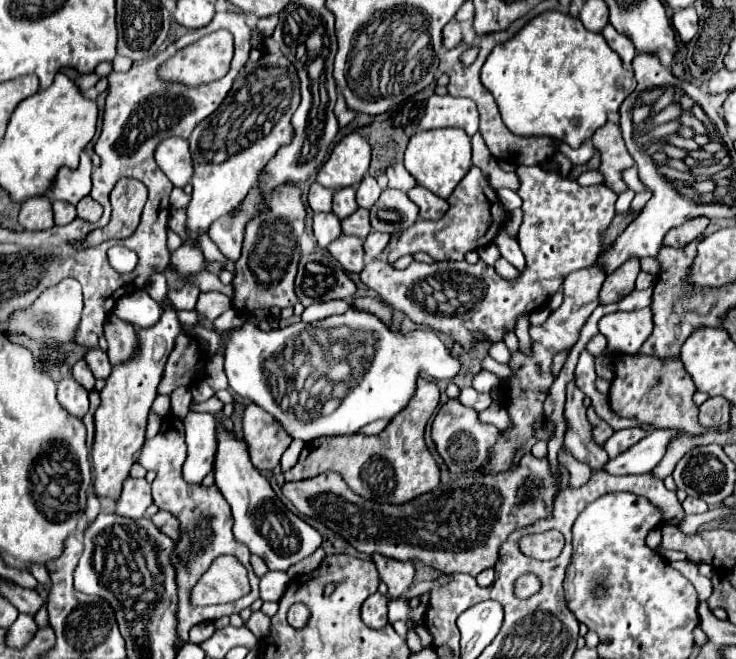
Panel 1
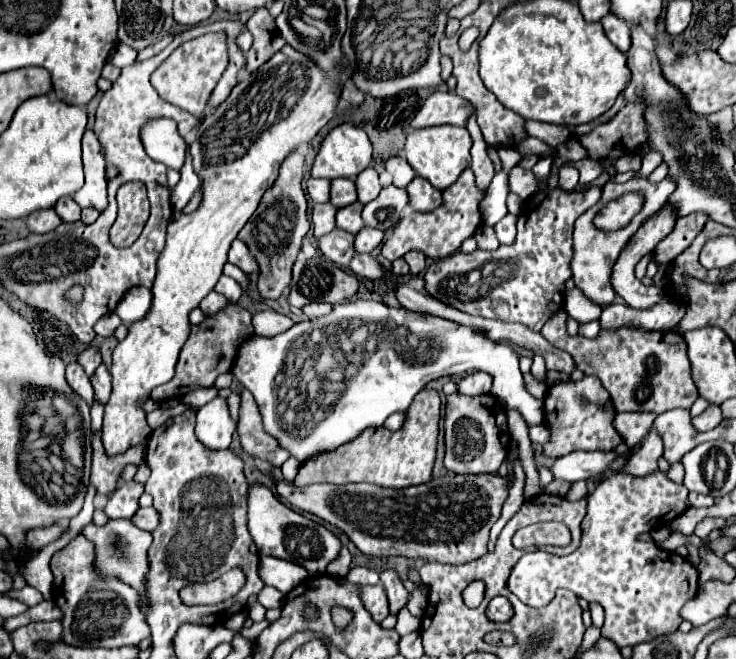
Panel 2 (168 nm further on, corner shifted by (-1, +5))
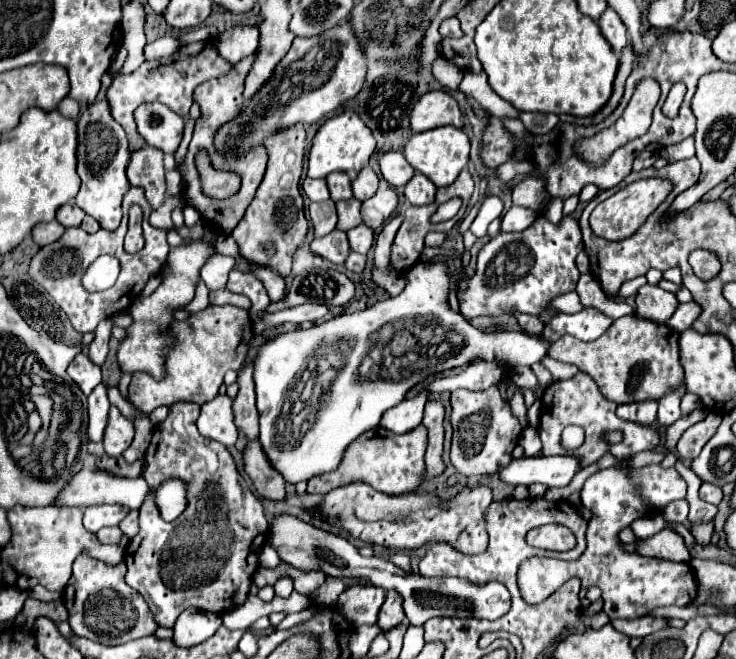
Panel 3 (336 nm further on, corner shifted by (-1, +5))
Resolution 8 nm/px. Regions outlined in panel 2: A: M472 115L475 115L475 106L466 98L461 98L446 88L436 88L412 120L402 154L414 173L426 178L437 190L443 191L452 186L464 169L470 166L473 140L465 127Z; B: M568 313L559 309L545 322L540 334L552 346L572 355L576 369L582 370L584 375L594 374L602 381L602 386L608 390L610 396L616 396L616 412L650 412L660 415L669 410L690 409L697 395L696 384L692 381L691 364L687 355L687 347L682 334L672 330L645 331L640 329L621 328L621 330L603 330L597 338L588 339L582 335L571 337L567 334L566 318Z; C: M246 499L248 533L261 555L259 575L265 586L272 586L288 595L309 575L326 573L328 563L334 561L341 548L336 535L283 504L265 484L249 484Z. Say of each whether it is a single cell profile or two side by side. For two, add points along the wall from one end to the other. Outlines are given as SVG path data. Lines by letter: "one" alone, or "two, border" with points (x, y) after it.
A: two, border (464, 127), (455, 124), (440, 124), (411, 129)
B: one
C: two, border (261, 557), (269, 555), (293, 561), (309, 574)

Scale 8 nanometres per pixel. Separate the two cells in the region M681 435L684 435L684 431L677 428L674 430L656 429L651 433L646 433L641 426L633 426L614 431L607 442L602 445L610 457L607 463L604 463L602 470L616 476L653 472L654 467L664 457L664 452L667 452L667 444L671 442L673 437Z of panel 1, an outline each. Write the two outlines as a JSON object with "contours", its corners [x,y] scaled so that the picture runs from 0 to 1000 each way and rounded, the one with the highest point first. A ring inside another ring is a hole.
{"contours":[[[[871,646],[848,649],[834,654],[818,678],[825,684],[829,695],[836,695],[837,690],[846,689],[846,684],[852,684],[853,678],[859,678],[868,668],[876,665],[878,660],[880,657]]],[[[920,649],[891,651],[859,678],[853,678],[846,689],[827,695],[818,713],[837,722],[887,716],[889,709],[902,693],[902,686],[906,686],[906,674],[914,663],[925,660],[929,660],[929,654]]]]}

